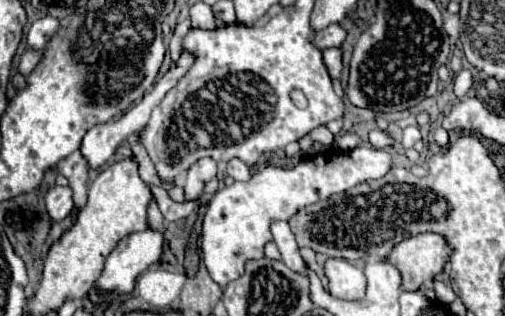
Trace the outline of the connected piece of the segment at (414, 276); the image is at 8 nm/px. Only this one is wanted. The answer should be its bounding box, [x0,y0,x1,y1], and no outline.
[389,234,451,290]

